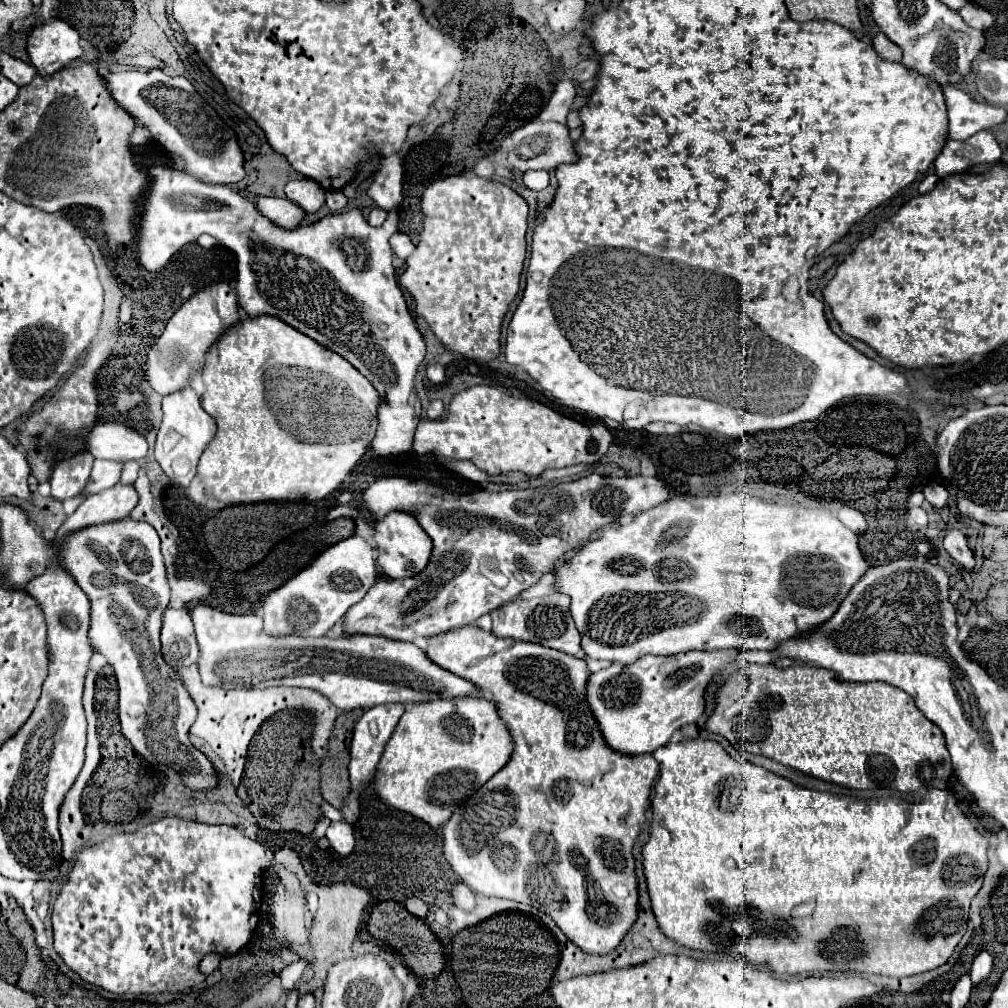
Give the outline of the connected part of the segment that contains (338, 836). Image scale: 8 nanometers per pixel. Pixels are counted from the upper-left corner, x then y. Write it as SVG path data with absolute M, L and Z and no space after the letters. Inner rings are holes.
M337 821L331 823L325 831L325 837L331 845L333 851L337 851L341 857L349 855L355 847L355 837L353 837L353 825L345 823L345 821Z

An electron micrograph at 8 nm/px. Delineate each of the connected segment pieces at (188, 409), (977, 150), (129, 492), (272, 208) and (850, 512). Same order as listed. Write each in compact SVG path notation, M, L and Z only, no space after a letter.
M183 387L181 391L167 395L163 399L163 413L165 417L155 443L155 459L171 479L175 479L181 487L187 487L197 473L197 463L205 445L217 431L215 419L201 407L201 401L191 387Z
M979 131L971 139L961 141L949 139L935 159L935 175L947 177L965 171L977 163L997 163L1001 157L999 143L991 131Z
M117 483L111 489L105 489L95 495L87 495L85 501L77 507L77 511L65 519L55 535L55 545L67 537L67 533L75 533L79 529L87 529L87 525L101 525L105 521L121 521L129 517L135 509L139 497L133 485Z
M257 197L257 209L267 217L271 223L283 227L283 229L297 229L305 217L307 211L303 211L299 205L295 205L289 199L279 197Z
M839 503L839 519L843 521L845 527L849 527L853 533L865 533L867 531L867 521L865 515L859 513L857 509Z

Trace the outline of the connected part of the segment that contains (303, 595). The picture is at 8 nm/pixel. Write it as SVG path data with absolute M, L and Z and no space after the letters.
M351 535L323 549L307 567L303 567L303 571L295 573L281 587L267 593L255 611L261 611L267 633L271 635L297 633L303 637L323 637L347 613L349 607L363 599L373 583L375 549L363 537Z

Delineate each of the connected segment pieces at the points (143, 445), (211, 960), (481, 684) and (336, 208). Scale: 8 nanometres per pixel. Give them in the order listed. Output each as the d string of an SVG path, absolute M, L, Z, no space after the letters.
M97 423L89 433L89 453L97 459L143 459L147 455L147 439L121 423Z
M209 953L207 957L203 957L203 961L201 961L201 965L199 965L201 973L203 973L203 975L211 975L211 973L219 967L219 961L221 961L221 957L219 957L217 953Z
M463 627L463 629L453 629L443 635L435 635L429 639L429 645L425 649L427 657L441 665L443 669L475 683L483 695L493 695L497 701L497 709L501 719L507 723L513 741L515 741L515 751L511 761L497 773L493 775L471 799L465 803L461 809L457 809L451 819L445 823L445 859L451 865L453 873L473 891L485 897L501 897L501 899L511 899L517 903L531 905L543 913L547 913L557 927L567 935L569 941L573 941L579 949L591 955L607 955L619 947L623 937L629 933L631 925L635 923L637 917L637 907L639 907L639 891L637 891L637 875L635 875L635 857L631 855L635 841L641 835L641 823L647 819L645 813L651 807L649 795L651 795L651 783L655 775L659 773L659 763L653 759L653 755L639 755L639 757L629 757L629 755L619 755L611 751L601 733L599 727L587 707L585 701L585 685L587 685L587 665L585 661L571 657L567 653L559 653L557 649L549 649L543 645L535 643L525 643L525 641L515 641L511 637L495 637L491 631L483 631L479 627Z
M329 191L327 193L327 207L333 213L341 213L347 207L347 197L343 195L343 191Z

